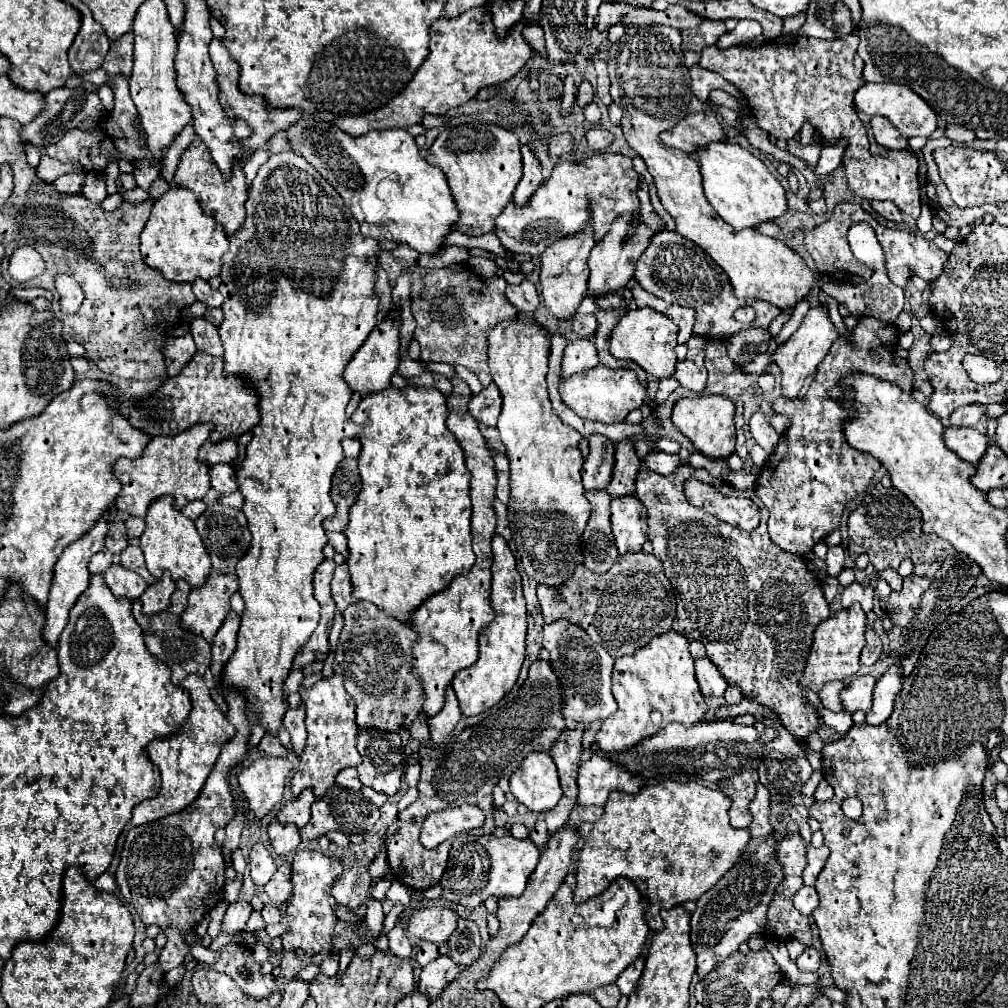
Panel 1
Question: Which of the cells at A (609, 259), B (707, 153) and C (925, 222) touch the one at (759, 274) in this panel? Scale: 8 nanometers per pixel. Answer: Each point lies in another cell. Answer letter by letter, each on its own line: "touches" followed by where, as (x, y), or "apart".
A: apart
B: touches (713, 206)
C: apart

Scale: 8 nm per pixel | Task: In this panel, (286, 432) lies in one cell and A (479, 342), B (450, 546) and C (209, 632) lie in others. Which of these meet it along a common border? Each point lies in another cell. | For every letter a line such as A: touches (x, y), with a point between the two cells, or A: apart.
A: touches (379, 260)
B: touches (357, 423)
C: touches (237, 580)

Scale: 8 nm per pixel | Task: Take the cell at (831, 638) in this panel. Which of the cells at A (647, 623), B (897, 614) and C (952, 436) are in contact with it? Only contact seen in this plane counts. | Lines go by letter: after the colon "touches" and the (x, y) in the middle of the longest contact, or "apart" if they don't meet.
A: apart
B: apart
C: apart

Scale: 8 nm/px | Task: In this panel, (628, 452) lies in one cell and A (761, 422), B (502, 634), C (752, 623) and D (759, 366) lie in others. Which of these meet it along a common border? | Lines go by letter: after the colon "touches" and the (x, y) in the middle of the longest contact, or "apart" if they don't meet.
A: apart
B: apart
C: touches (635, 480)
D: apart

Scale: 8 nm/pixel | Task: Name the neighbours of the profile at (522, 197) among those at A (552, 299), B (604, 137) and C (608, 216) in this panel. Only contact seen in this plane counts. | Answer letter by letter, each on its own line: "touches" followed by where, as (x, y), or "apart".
A: apart
B: apart
C: touches (530, 199)

